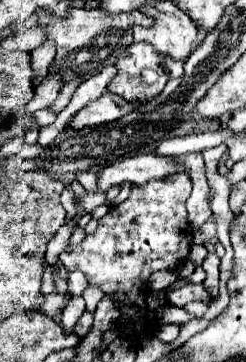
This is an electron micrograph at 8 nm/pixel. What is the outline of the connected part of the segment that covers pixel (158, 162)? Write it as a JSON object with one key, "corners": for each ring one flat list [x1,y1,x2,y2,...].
{"corners":[[152,152,142,156,120,158,100,172,96,192,108,192,112,186,120,186,122,182,144,184,148,180,164,178,166,174,174,174,174,172,184,172,184,166,174,164,172,158,156,156]]}

